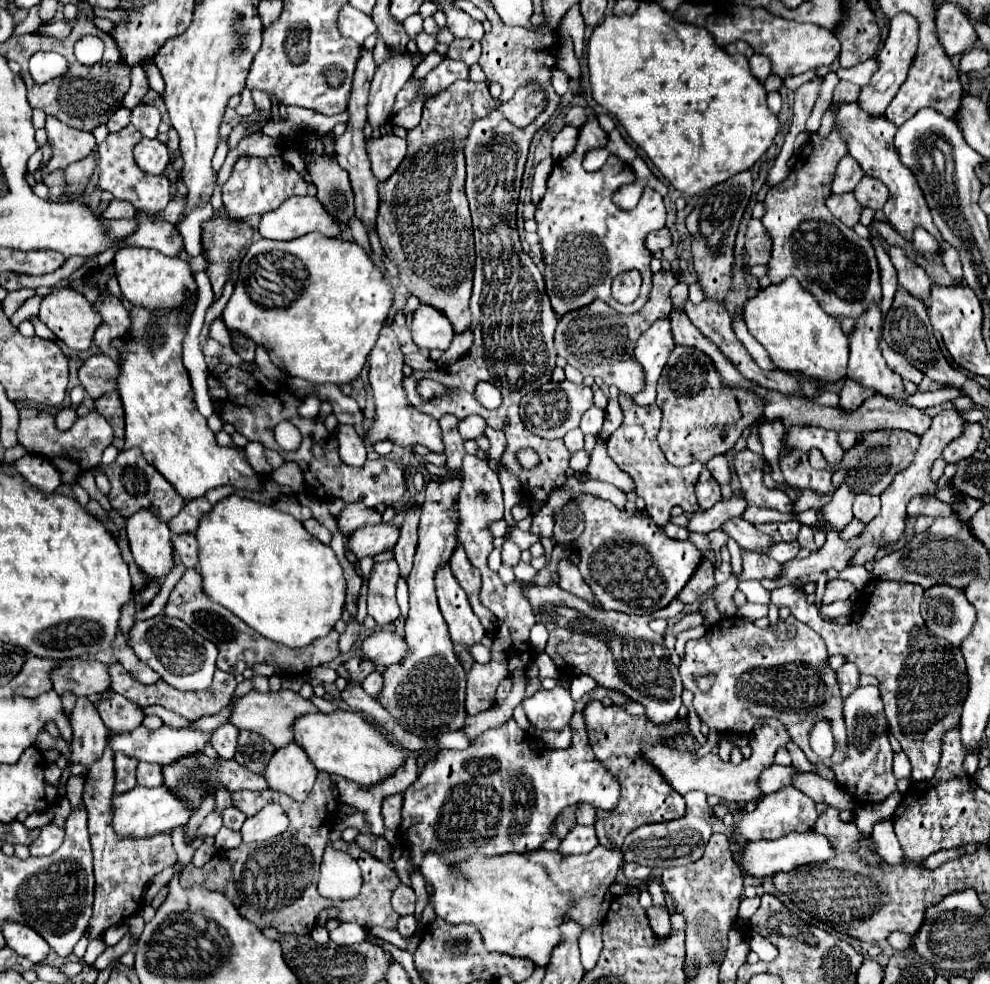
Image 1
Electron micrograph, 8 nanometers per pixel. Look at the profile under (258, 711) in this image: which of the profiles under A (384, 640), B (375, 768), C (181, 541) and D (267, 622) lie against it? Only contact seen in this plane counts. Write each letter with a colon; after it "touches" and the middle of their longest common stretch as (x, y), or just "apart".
A: apart
B: touches (295, 721)
C: apart
D: apart

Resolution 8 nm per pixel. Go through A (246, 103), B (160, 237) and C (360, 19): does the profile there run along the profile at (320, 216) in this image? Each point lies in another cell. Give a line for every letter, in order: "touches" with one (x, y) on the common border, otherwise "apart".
A: apart
B: apart
C: apart

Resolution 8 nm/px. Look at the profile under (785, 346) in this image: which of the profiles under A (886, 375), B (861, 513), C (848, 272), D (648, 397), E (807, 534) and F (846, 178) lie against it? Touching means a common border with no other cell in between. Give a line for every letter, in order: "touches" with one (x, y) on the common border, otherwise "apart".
A: touches (848, 357)
B: apart
C: touches (806, 289)
D: apart
E: apart
F: apart

